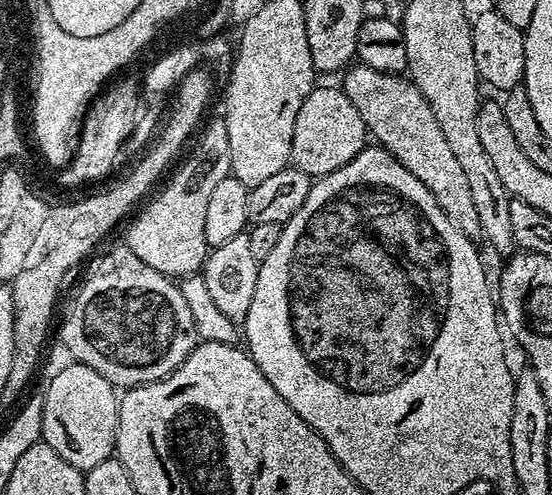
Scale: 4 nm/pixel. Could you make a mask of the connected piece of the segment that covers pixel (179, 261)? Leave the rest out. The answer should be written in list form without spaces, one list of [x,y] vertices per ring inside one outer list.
[[[215,117],[207,127],[202,128],[198,137],[192,144],[191,153],[189,151],[166,178],[167,186],[165,181],[162,188],[130,218],[131,226],[127,229],[126,248],[131,249],[137,259],[149,263],[153,271],[161,271],[172,279],[190,277],[202,270],[203,260],[209,252],[205,239],[205,214],[209,208],[209,198],[217,183],[231,176],[229,137],[222,118]]]

